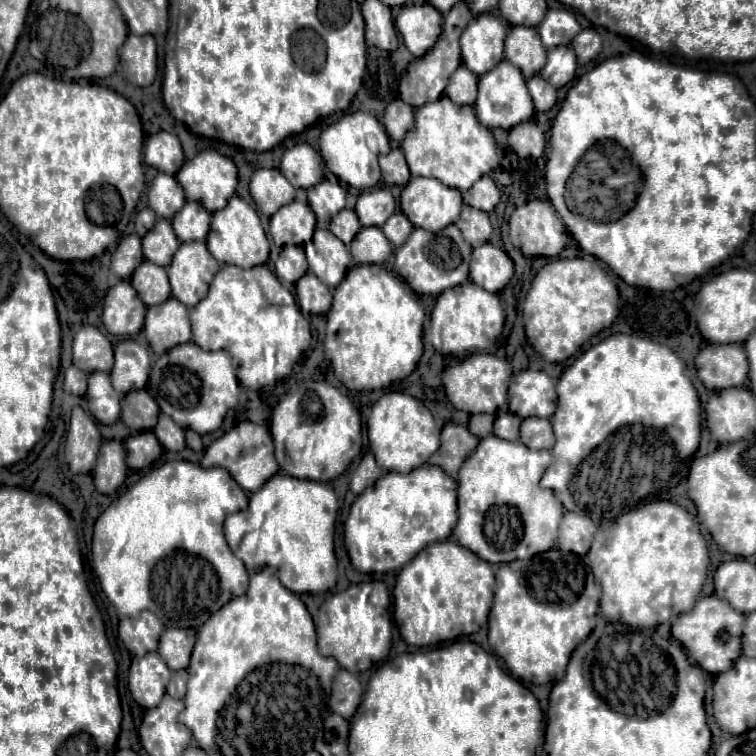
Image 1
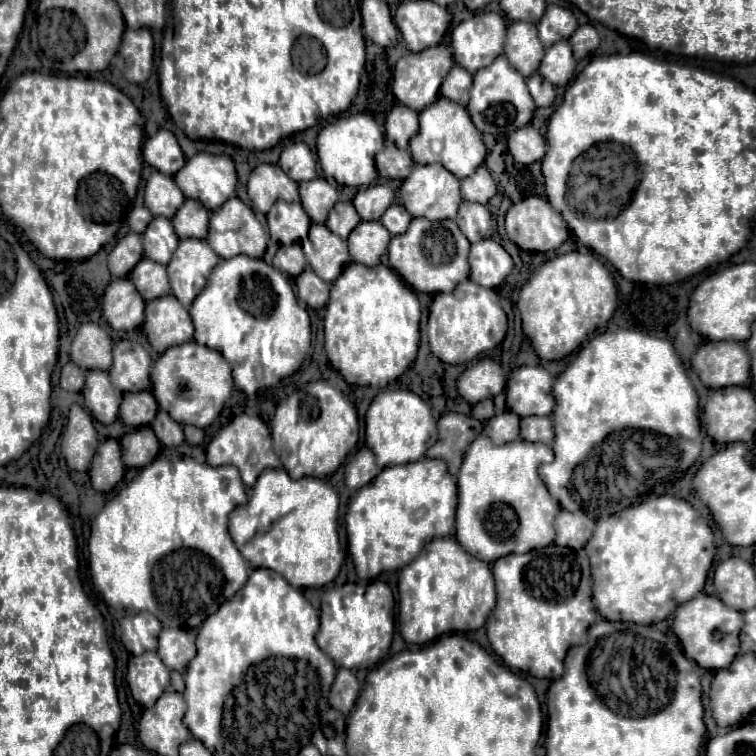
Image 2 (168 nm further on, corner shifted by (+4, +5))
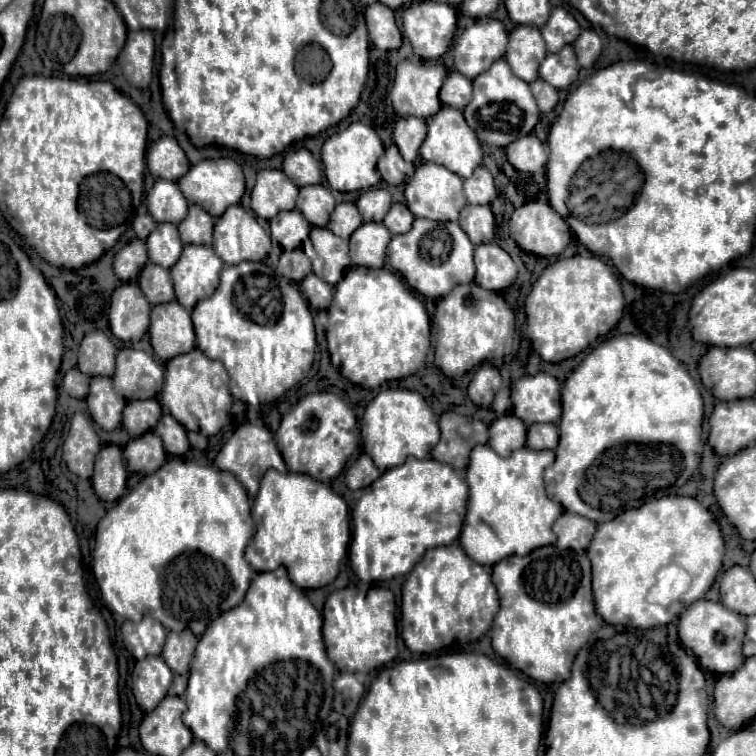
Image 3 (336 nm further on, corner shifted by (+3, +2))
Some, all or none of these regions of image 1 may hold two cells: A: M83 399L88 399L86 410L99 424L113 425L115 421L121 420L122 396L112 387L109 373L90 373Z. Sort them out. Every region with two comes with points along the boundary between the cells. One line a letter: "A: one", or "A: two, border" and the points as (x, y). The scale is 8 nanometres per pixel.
A: one

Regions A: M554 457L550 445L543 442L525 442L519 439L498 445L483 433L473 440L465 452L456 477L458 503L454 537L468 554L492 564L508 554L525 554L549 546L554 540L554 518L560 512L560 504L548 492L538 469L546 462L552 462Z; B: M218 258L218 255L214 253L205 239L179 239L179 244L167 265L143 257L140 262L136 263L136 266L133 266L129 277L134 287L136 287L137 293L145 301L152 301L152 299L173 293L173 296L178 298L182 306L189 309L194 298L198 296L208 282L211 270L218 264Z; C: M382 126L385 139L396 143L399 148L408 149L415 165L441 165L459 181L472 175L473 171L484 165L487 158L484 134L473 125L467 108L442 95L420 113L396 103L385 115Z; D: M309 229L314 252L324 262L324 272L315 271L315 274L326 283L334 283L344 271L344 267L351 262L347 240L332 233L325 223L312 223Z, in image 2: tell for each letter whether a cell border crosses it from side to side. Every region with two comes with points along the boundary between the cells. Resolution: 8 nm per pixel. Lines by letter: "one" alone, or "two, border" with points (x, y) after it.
A: one
B: two, border (167, 265), (166, 274), (171, 292)
C: two, border (419, 113), (418, 128), (408, 141), (407, 148)
D: one

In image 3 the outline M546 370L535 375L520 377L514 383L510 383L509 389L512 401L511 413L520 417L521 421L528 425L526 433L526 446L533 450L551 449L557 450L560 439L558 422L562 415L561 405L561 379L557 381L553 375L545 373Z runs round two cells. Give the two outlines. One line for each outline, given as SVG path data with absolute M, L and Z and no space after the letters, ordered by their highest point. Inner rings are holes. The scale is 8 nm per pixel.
M545 371L520 377L508 387L511 391L511 413L520 417L525 425L558 424L562 415L562 381L557 381Z
M537 423L529 425L526 433L526 446L533 450L557 450L560 439L558 424Z

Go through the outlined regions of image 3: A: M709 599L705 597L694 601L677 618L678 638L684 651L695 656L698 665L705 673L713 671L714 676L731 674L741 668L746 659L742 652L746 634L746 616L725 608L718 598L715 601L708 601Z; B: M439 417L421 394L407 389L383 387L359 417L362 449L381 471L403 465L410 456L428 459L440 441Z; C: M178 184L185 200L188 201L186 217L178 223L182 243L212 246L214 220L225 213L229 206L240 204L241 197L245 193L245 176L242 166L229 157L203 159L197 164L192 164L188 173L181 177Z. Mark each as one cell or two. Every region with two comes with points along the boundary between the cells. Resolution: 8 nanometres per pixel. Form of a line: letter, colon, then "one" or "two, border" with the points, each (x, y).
A: one
B: one
C: two, border (188, 204), (200, 205), (215, 218)

